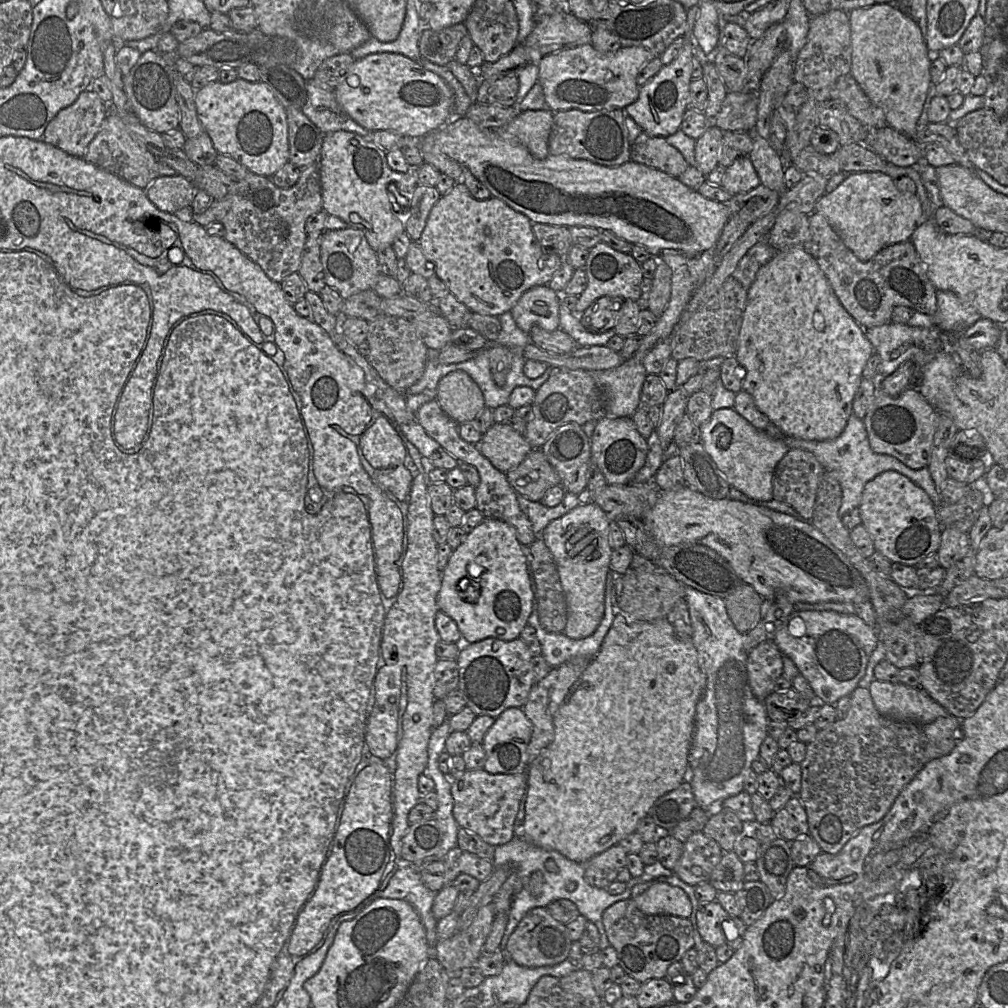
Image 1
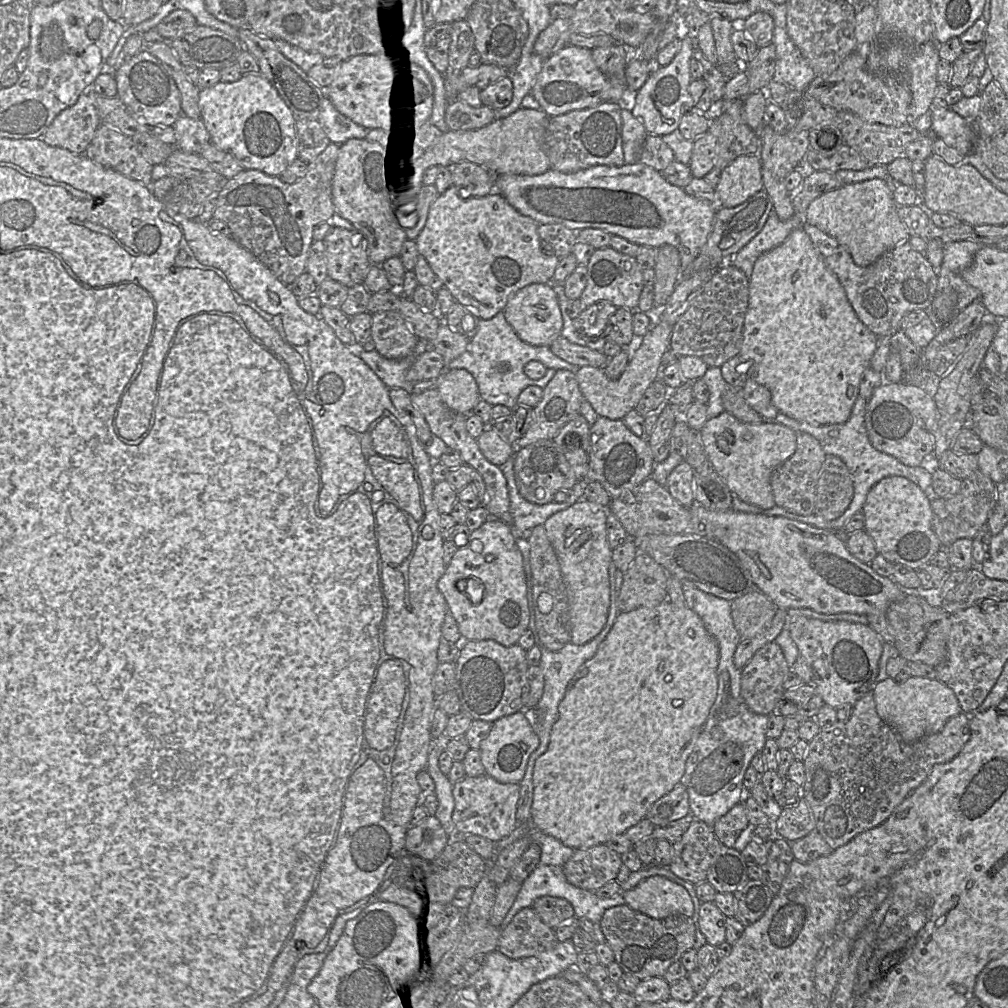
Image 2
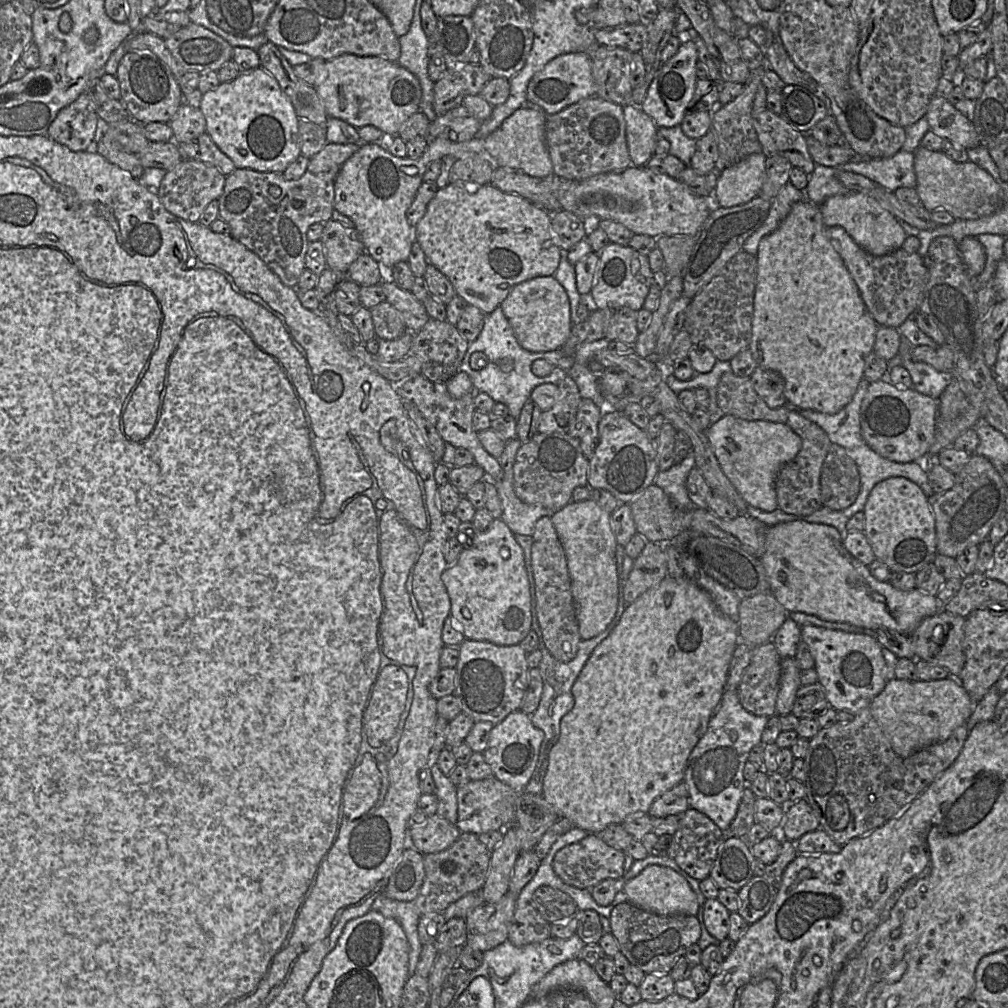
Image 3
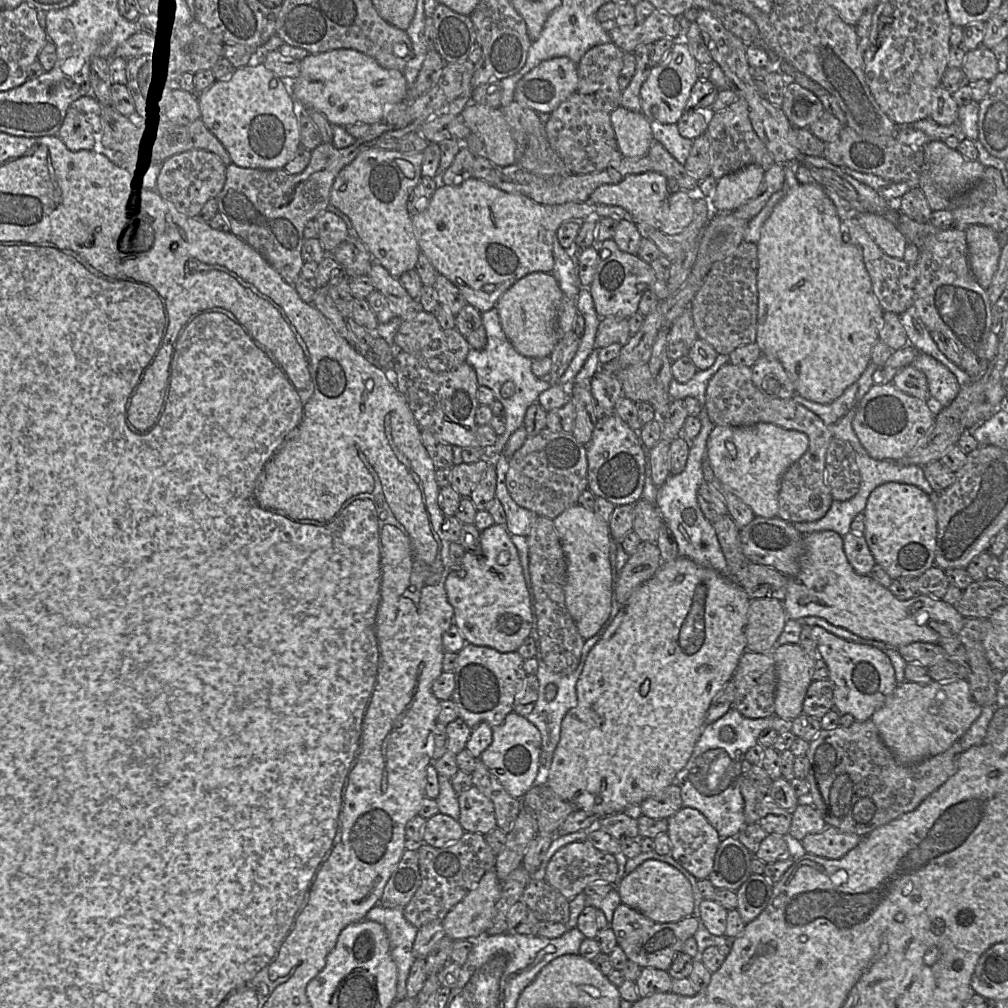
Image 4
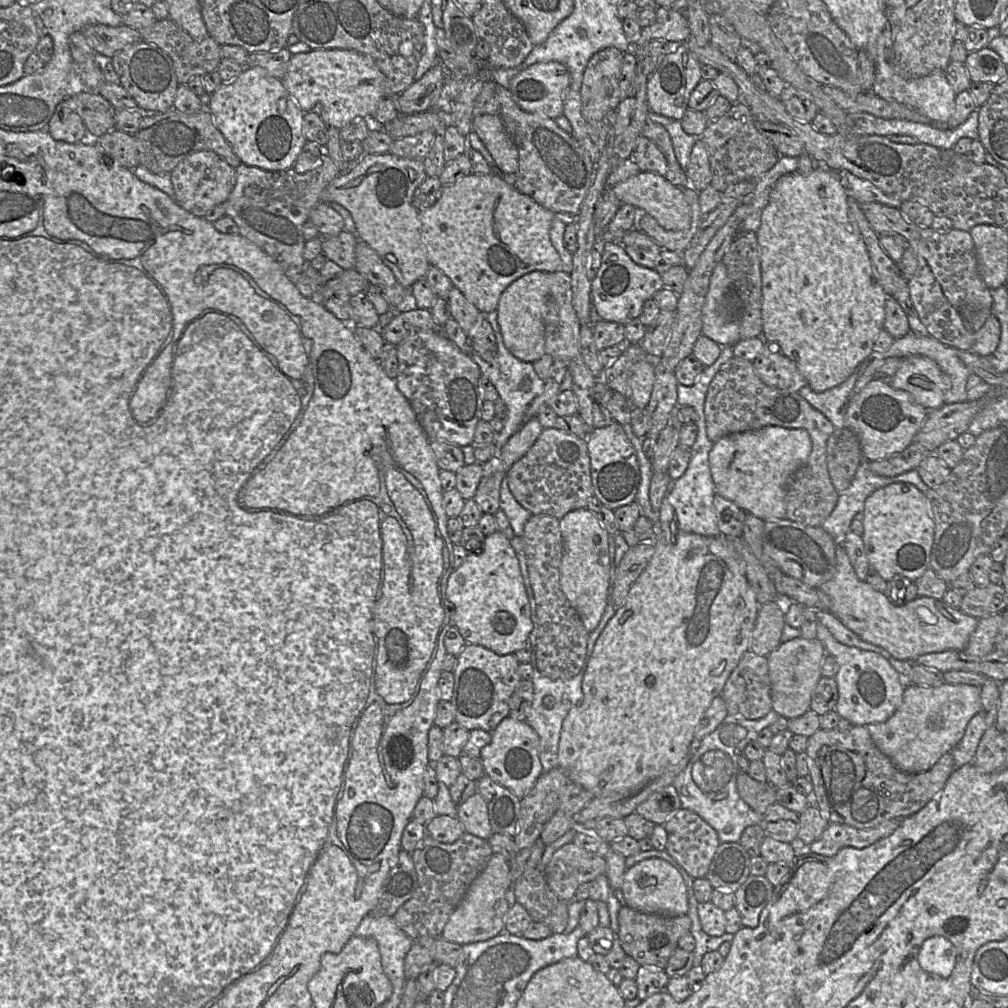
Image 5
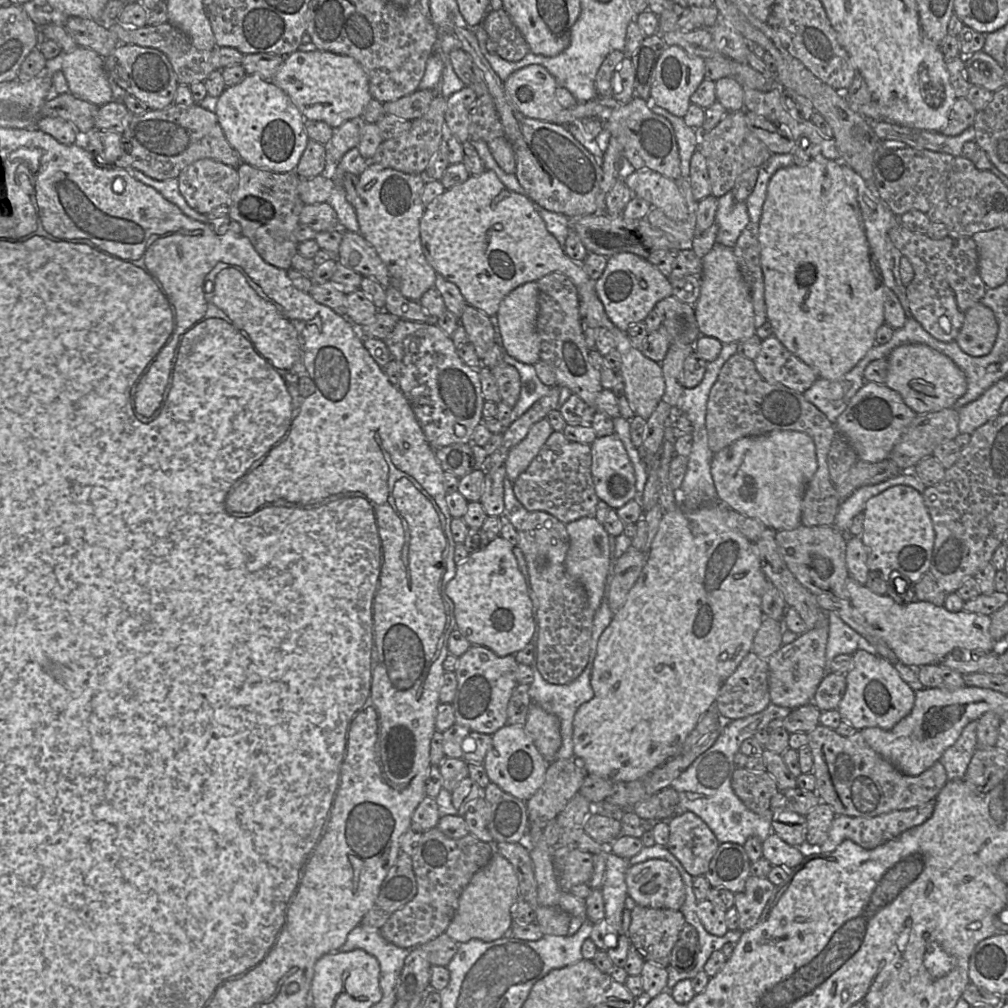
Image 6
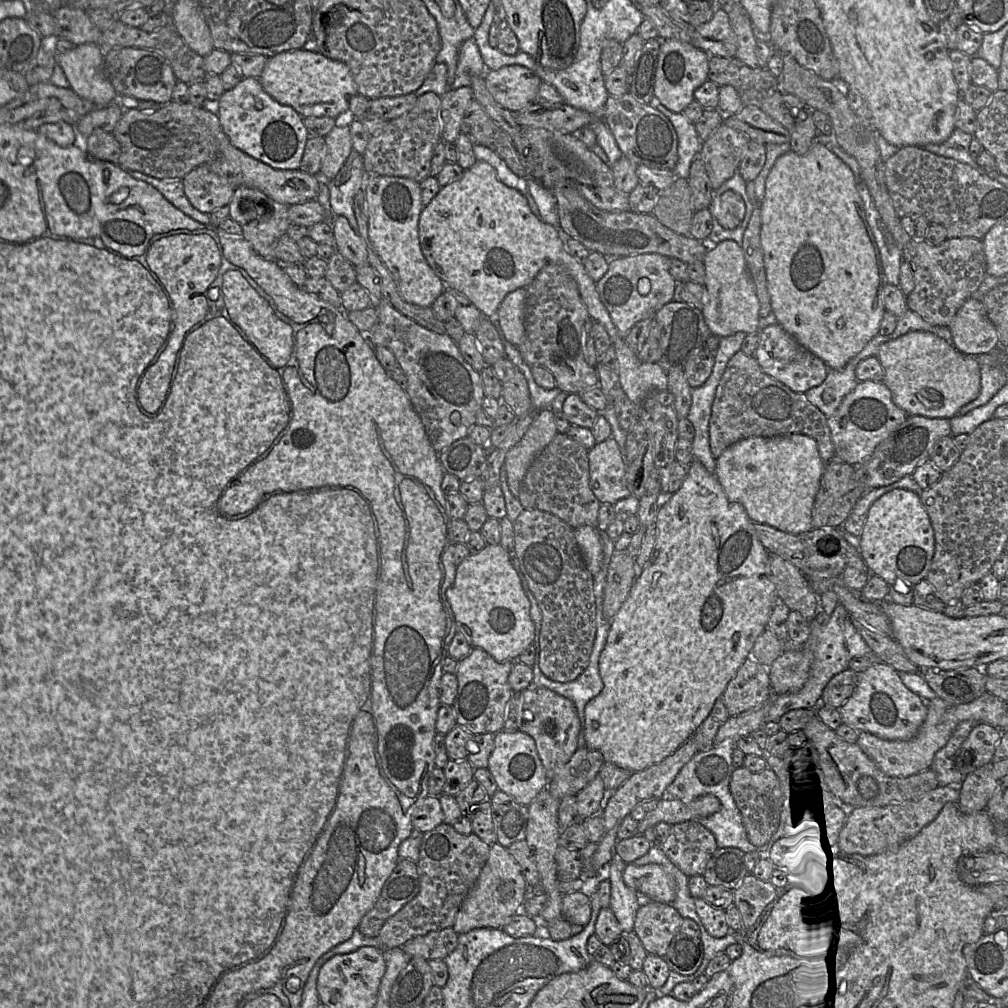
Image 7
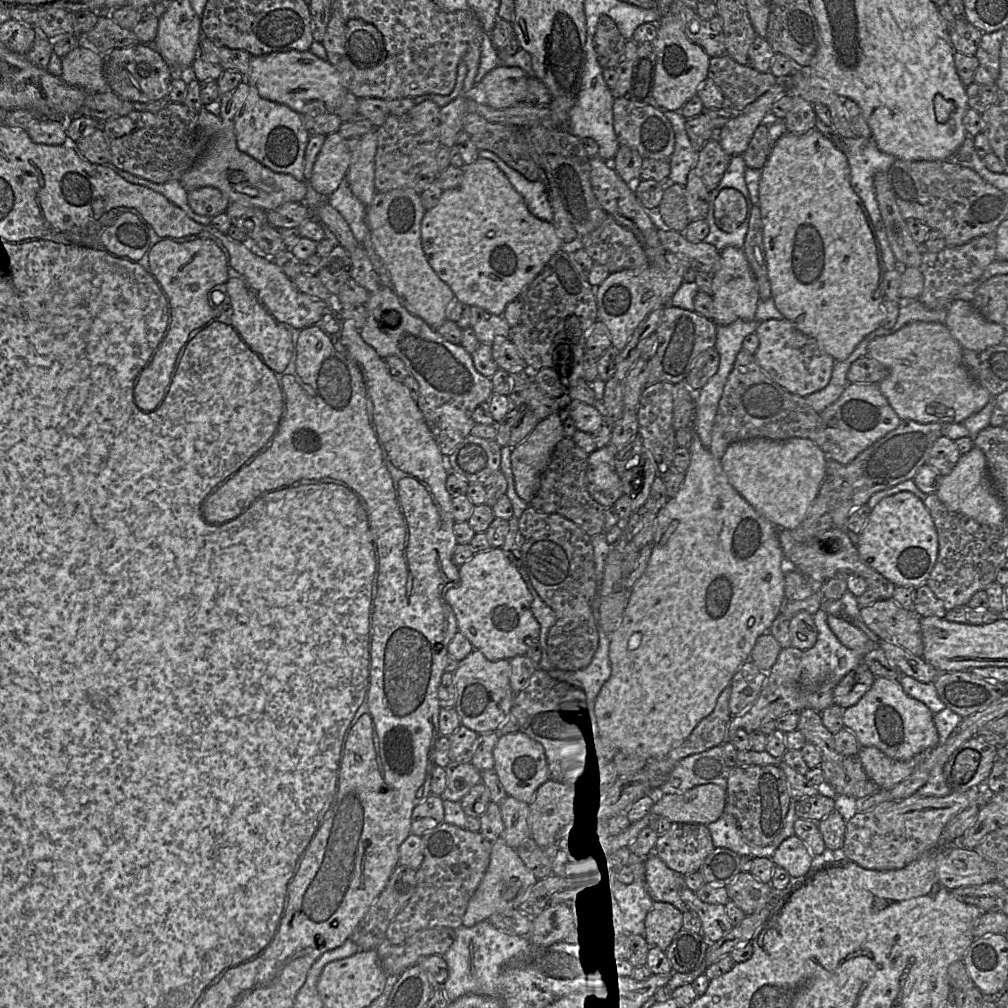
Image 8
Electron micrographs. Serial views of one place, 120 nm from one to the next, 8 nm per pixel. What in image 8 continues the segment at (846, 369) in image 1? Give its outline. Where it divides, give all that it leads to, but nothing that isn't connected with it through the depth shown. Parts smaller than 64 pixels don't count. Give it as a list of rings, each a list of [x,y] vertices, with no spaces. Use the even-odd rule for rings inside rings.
[[[816,128],[804,135],[794,135],[786,132],[773,145],[767,161],[761,169],[758,191],[767,273],[771,286],[771,297],[774,299],[776,308],[785,319],[791,321],[802,333],[813,338],[819,347],[835,361],[847,359],[868,334],[882,325],[882,320],[884,319],[883,300],[886,269],[871,217],[862,200],[851,186],[850,166],[846,155]]]

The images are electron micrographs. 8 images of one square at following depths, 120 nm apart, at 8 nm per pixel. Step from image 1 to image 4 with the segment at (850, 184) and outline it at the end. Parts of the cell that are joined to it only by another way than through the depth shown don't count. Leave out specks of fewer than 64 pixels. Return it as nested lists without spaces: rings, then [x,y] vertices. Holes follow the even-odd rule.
[[[855,213],[855,217],[888,256],[899,260],[903,259],[905,248],[909,242],[896,225],[875,213]]]

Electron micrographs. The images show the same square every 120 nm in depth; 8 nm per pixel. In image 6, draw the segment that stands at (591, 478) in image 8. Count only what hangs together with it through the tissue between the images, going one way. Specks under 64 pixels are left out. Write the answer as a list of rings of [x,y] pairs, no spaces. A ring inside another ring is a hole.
[[[616,433],[591,443],[591,473],[598,498],[617,510],[637,498],[636,479],[627,451]]]

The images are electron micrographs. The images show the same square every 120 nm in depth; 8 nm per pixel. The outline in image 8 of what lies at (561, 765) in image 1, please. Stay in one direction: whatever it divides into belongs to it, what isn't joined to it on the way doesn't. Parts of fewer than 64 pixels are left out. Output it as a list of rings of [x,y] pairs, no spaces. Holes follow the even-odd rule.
[[[693,429],[690,446],[690,465],[678,493],[668,498],[658,511],[655,535],[648,565],[630,591],[630,598],[617,629],[610,634],[610,678],[602,686],[594,703],[594,712],[600,737],[610,740],[620,752],[635,754],[646,760],[659,759],[682,744],[698,723],[708,716],[716,705],[721,692],[730,684],[738,669],[748,660],[759,636],[769,633],[770,626],[781,613],[785,603],[785,558],[778,540],[777,528],[760,516],[733,488],[723,471],[720,459],[703,446]]]

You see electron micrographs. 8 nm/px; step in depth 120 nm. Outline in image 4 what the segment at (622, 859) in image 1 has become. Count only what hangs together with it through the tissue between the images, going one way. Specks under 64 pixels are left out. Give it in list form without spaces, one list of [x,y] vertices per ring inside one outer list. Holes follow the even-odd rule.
[[[575,841],[559,848],[551,857],[544,880],[556,888],[569,901],[594,881],[618,883],[618,865],[615,856],[595,848],[589,841]]]

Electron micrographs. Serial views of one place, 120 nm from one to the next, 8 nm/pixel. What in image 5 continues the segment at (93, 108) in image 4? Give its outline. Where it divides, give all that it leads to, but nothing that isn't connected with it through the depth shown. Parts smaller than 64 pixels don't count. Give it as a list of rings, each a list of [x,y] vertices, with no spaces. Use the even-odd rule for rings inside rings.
[[[70,95],[57,105],[46,131],[58,141],[70,144],[82,141],[87,128],[75,111],[75,101]]]

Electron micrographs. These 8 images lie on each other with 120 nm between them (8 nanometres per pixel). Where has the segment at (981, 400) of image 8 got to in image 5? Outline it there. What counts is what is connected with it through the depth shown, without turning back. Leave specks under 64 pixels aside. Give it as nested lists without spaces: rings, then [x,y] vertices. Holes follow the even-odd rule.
[[[912,355],[902,359],[890,385],[908,392],[924,408],[935,409],[945,404],[944,393],[950,388],[950,379],[934,360]]]

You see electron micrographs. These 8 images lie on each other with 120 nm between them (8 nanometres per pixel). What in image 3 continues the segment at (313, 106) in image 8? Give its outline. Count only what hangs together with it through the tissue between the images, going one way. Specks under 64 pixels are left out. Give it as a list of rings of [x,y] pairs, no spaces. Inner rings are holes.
[[[342,54],[327,60],[322,81],[313,86],[329,117],[343,120],[356,129],[366,125],[374,126],[380,129],[386,137],[396,136],[401,126],[420,110],[422,90],[417,77],[398,62],[391,62],[381,57]]]

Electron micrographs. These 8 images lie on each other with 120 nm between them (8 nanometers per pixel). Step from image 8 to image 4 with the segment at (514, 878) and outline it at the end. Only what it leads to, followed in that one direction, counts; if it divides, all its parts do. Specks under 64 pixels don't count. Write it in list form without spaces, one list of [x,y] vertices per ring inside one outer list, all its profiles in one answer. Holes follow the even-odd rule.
[[[495,868],[487,871],[478,884],[459,901],[442,921],[445,935],[455,940],[474,941],[485,934],[496,915],[496,903],[500,897],[502,882],[498,879]]]

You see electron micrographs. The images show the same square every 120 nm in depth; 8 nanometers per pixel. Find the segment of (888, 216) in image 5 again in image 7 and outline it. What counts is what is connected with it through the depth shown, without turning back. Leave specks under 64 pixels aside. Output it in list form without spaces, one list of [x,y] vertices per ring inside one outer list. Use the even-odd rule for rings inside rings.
[[[951,238],[941,245],[930,244],[926,239],[910,239],[902,249],[903,261],[908,261],[914,272],[915,288],[907,296],[907,305],[931,325],[948,327],[964,302],[971,298],[986,275],[986,259],[982,239]]]

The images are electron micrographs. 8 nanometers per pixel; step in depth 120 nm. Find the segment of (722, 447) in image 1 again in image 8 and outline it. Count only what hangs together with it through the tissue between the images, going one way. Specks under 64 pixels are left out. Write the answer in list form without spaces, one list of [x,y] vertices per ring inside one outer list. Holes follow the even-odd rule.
[[[753,438],[730,444],[720,462],[729,483],[760,516],[777,529],[795,530],[819,493],[827,458],[810,439]]]

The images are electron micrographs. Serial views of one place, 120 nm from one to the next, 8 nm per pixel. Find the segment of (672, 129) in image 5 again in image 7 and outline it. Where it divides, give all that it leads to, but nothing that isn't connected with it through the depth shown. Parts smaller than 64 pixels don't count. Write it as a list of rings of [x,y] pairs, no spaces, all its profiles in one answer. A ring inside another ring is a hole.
[[[654,96],[649,105],[664,114],[672,123],[678,138],[678,160],[673,169],[675,178],[688,179],[692,161],[699,156],[703,141],[699,138],[694,123],[683,113],[674,113],[665,108]]]

